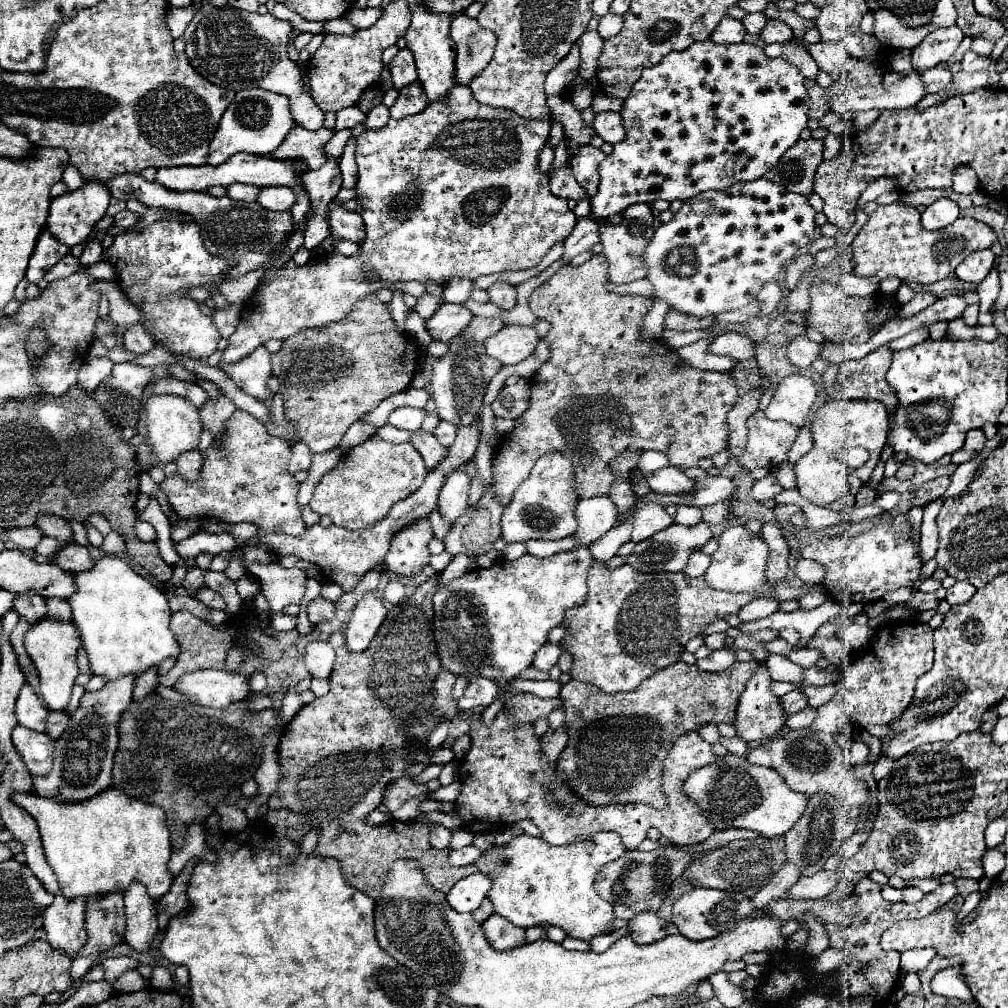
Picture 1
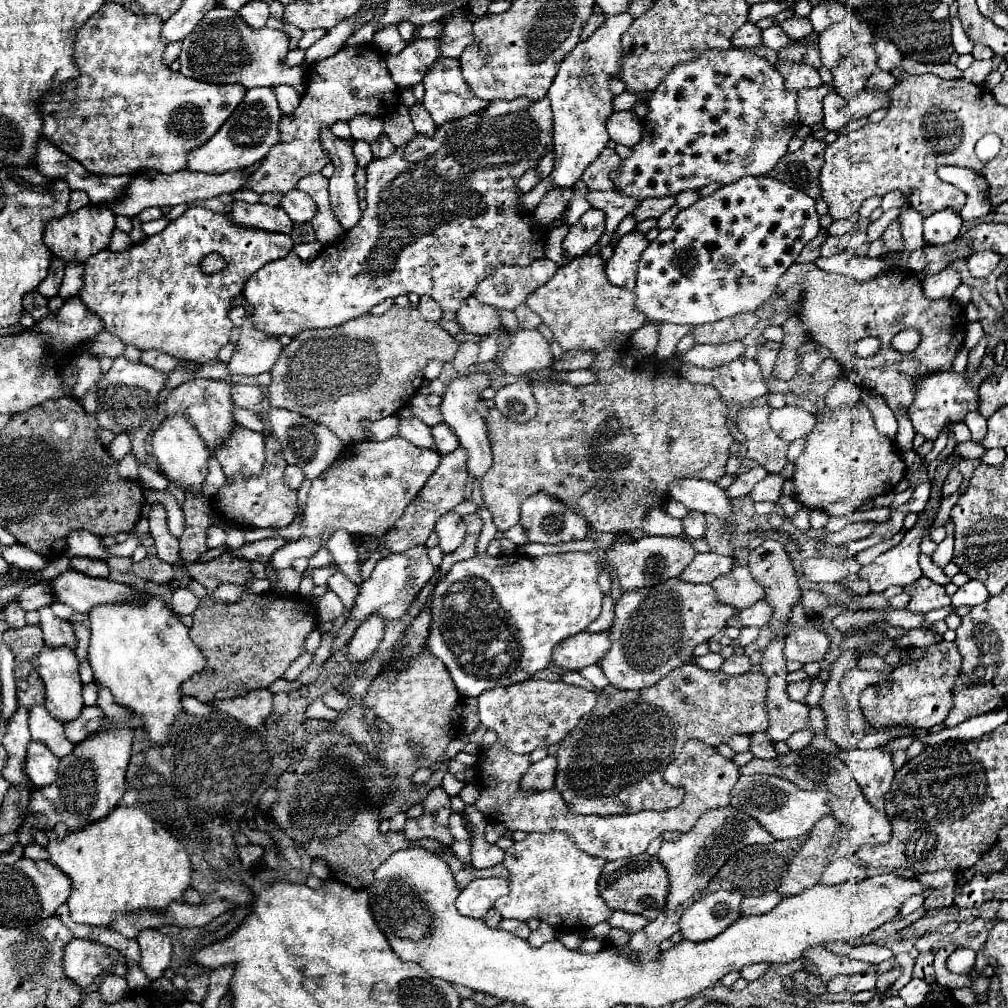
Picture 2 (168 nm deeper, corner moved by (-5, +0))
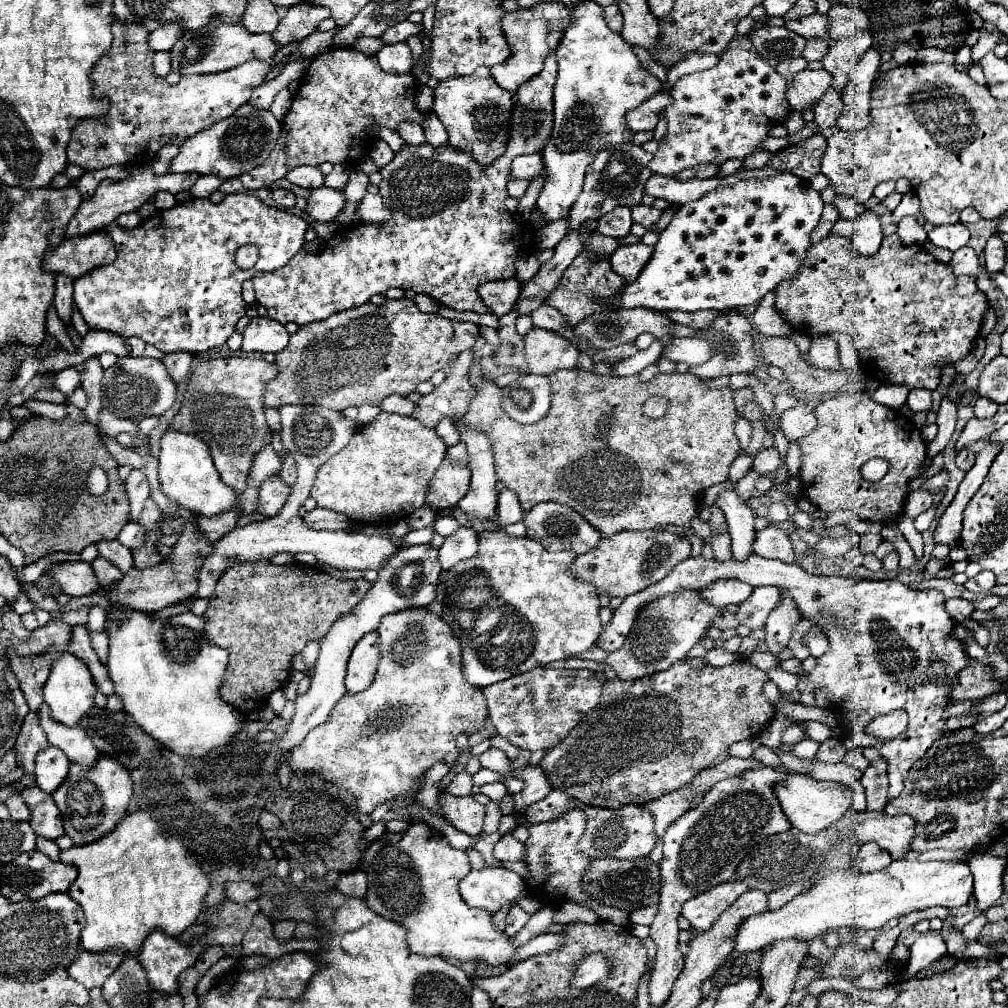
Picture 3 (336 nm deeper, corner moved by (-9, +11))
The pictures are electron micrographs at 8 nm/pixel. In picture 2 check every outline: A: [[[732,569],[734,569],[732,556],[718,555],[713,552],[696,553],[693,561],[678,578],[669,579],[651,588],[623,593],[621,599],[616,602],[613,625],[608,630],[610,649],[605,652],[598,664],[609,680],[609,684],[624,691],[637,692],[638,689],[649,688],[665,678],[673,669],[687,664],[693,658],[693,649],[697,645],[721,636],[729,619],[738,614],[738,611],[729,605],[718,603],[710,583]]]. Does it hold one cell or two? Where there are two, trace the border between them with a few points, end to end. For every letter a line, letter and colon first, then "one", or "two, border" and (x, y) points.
A: two, border (677, 578), (684, 582), (709, 584)

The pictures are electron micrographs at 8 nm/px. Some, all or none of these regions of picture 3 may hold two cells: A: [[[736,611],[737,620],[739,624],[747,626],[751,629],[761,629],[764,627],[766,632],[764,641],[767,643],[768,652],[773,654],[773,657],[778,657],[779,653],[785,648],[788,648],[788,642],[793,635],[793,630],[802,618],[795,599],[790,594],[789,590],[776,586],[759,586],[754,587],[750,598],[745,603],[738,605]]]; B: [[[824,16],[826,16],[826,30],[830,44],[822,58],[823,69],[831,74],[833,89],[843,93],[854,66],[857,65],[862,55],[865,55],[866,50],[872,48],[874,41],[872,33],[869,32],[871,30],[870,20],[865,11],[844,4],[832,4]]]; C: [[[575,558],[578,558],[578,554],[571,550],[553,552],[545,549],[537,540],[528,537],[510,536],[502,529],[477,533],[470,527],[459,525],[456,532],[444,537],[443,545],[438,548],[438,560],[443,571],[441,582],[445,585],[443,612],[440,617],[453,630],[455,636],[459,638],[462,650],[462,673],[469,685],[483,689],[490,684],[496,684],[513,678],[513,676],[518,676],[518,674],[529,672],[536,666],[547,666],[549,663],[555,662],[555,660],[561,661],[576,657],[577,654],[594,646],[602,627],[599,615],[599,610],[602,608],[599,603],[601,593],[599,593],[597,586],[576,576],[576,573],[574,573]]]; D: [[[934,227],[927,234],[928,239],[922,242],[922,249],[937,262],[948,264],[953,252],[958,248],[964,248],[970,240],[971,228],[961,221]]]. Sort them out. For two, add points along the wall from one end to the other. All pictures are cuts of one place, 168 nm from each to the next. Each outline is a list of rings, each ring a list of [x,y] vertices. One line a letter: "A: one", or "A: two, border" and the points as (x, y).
A: two, border (780, 588), (778, 604), (768, 614), (764, 626)
B: two, border (868, 32), (866, 30), (859, 30), (852, 35), (845, 35), (830, 41)
C: two, border (478, 533), (476, 551), (470, 557), (461, 559), (443, 572)
D: two, border (927, 239), (935, 245), (945, 247), (952, 252)

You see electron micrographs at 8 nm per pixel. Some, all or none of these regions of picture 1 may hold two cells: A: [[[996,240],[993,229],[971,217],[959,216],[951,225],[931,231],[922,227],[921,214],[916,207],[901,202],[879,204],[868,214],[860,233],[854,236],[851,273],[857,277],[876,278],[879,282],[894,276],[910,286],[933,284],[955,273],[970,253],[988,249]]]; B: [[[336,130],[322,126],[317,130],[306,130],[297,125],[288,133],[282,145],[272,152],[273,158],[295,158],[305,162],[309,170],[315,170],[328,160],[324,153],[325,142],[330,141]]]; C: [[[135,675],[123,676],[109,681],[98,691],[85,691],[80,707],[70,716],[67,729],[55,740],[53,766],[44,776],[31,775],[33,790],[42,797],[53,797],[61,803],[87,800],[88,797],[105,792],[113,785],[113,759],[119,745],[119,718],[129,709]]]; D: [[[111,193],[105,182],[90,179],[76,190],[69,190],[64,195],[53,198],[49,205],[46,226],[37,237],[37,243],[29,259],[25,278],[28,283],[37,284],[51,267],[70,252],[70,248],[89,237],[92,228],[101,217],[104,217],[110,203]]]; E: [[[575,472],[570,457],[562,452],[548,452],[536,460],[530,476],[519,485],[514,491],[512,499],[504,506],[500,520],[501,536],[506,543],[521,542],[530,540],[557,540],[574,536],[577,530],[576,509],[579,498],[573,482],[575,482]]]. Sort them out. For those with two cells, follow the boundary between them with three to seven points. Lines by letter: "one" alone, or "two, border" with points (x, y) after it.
A: one
B: one
C: one
D: two, border (46, 225), (48, 232), (69, 248)
E: one

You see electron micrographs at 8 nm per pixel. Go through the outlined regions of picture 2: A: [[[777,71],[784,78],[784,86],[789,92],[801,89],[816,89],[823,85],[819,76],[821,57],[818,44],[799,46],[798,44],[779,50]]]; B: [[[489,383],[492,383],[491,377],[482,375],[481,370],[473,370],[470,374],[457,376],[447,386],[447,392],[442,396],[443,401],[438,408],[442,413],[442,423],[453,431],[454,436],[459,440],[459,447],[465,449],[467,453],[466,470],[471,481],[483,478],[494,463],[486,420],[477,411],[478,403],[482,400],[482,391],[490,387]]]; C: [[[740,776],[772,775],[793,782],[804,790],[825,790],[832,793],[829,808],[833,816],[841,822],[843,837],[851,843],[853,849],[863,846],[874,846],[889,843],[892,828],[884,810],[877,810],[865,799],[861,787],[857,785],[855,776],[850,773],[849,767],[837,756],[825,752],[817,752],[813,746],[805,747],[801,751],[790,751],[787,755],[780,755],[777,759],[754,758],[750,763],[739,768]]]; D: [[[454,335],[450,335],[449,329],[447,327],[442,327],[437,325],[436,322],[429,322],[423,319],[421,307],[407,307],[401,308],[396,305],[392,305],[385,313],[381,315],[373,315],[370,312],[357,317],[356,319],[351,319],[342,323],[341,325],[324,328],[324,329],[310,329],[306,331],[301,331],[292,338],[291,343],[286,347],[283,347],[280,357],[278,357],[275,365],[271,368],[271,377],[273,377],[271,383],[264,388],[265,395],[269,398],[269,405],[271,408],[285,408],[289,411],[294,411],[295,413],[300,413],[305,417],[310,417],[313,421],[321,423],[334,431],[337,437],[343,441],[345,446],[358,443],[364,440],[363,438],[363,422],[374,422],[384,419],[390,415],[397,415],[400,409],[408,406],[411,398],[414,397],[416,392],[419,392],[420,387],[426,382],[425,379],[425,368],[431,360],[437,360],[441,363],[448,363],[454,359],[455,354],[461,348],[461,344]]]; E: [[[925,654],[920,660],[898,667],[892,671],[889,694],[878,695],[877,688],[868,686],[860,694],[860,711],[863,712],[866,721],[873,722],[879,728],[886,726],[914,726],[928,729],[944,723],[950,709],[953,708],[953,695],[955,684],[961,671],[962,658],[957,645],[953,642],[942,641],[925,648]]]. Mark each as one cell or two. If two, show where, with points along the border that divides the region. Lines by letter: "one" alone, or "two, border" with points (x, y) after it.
A: two, border (778, 63), (780, 61), (802, 62), (818, 70)
B: one
C: one
D: one
E: one

